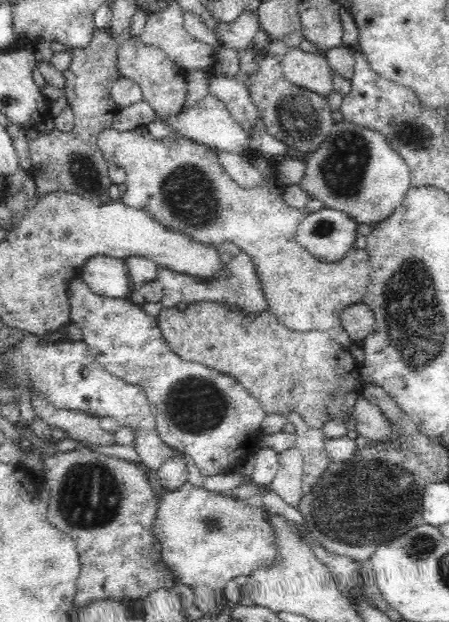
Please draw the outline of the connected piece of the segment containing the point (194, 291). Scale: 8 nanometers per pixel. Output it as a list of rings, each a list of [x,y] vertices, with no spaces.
[[[239,252],[233,260],[229,260],[229,264],[217,272],[217,278],[213,282],[207,282],[203,278],[191,278],[189,274],[179,274],[171,268],[161,268],[157,280],[163,284],[163,290],[165,290],[163,300],[161,300],[161,304],[165,308],[177,308],[179,304],[189,306],[195,302],[211,300],[211,302],[225,304],[229,308],[237,308],[237,310],[245,310],[245,312],[253,312],[253,314],[261,314],[261,312],[269,310],[269,302],[261,288],[261,280],[255,274],[253,260],[245,252]]]

